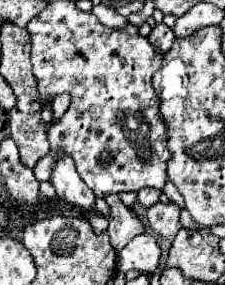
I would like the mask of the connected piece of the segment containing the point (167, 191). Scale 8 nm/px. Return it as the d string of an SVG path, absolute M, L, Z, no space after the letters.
M167 180L162 192L168 197L170 201L176 203L181 209L185 208L182 195L170 180Z

